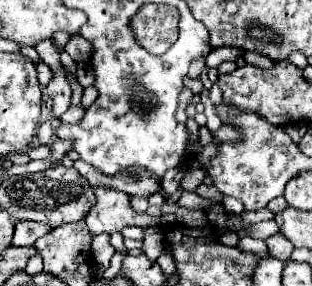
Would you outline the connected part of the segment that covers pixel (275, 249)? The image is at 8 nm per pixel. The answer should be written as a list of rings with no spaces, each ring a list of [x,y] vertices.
[[[271,235],[269,239],[265,239],[267,247],[269,247],[269,253],[279,259],[279,261],[287,261],[291,257],[291,251],[293,251],[293,243],[289,239],[285,239],[283,235]]]

